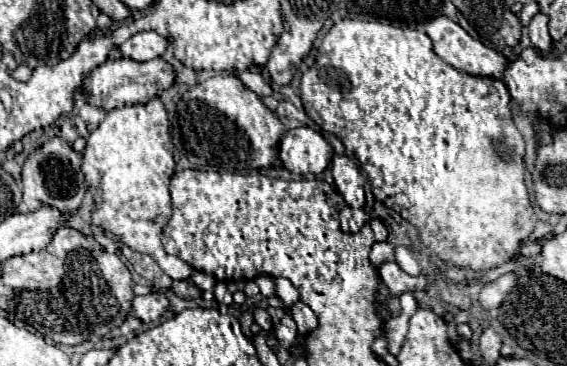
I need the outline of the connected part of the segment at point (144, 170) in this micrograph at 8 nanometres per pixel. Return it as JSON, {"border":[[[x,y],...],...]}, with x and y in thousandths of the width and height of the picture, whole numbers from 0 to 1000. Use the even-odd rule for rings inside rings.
{"border":[[[270,268],[259,284],[217,290],[217,295],[203,295],[196,306],[189,306],[185,328],[153,377],[143,464],[157,503],[157,525],[164,530],[164,546],[168,546],[168,568],[160,579],[160,607],[168,617],[178,617],[185,634],[203,639],[231,683],[263,694],[280,721],[280,732],[305,765],[326,765],[337,754],[340,732],[333,721],[326,721],[319,705],[295,694],[284,672],[284,628],[305,585],[298,497],[302,497],[302,481],[309,464],[309,437],[302,421],[295,301],[280,268]]]}

